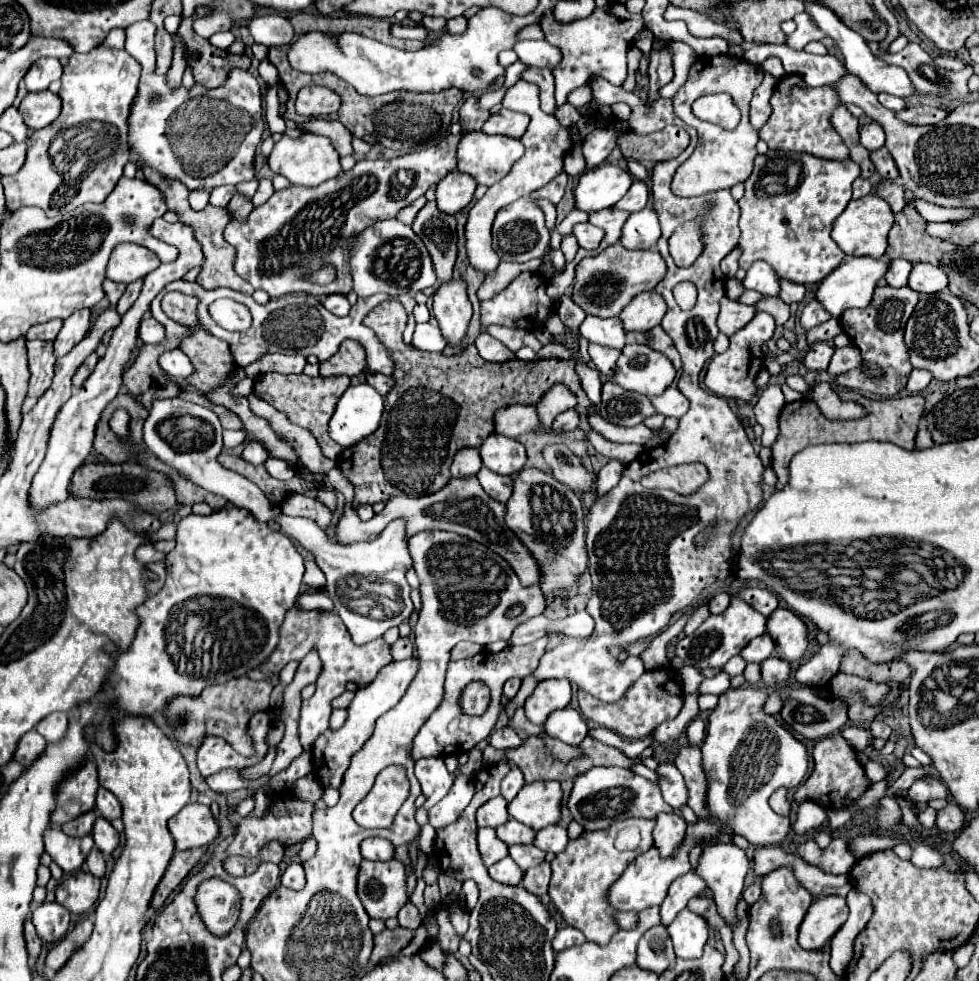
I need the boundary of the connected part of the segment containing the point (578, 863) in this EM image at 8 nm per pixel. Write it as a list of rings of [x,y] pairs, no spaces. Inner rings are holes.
[[[647,819],[615,821],[605,831],[583,833],[579,839],[569,841],[565,851],[557,853],[555,859],[551,861],[553,877],[551,877],[551,885],[549,885],[549,897],[551,897],[553,905],[557,907],[557,911],[561,913],[563,921],[567,925],[579,929],[587,937],[587,941],[607,945],[611,935],[615,931],[619,931],[617,923],[613,921],[615,909],[607,903],[607,891],[609,891],[611,883],[615,883],[615,879],[619,879],[619,875],[627,869],[631,859],[635,859],[637,855],[641,855],[643,851],[647,851],[653,845],[653,837],[651,837],[653,827],[655,827],[655,821],[651,821],[651,819],[649,821]],[[629,825],[637,825],[641,829],[641,843],[633,851],[617,851],[613,847],[615,835],[619,829],[629,827]]]

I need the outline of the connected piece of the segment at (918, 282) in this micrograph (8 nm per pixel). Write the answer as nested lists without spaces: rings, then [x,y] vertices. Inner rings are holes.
[[[915,263],[913,271],[909,275],[909,287],[917,293],[933,295],[937,291],[943,291],[949,285],[947,275],[941,267],[935,267],[931,263]]]

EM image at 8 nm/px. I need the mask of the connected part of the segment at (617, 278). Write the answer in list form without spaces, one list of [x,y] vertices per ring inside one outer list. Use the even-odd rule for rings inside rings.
[[[615,243],[595,257],[585,257],[577,265],[577,277],[573,285],[573,301],[587,313],[597,317],[619,317],[621,309],[641,291],[653,291],[665,277],[665,259],[655,249],[629,251],[621,243]]]

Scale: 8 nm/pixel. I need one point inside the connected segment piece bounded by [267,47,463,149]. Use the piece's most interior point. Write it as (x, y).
(401, 117)

